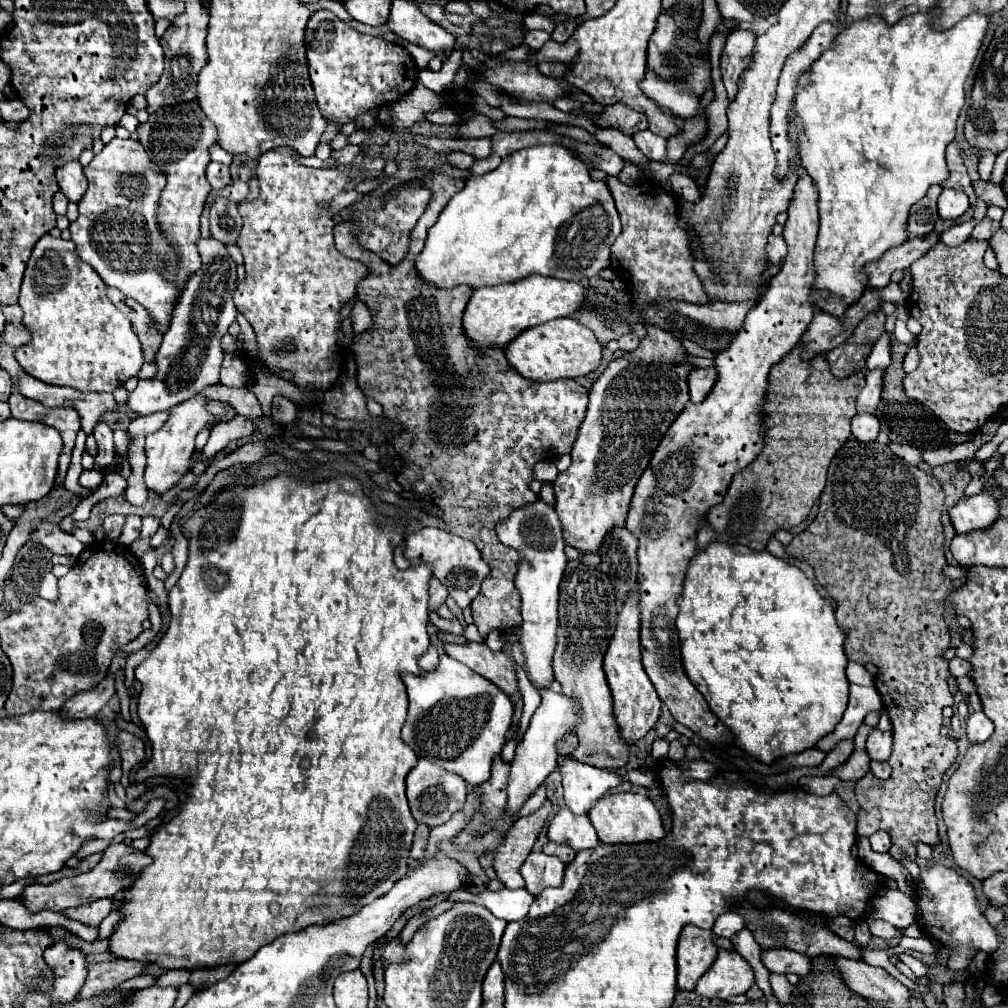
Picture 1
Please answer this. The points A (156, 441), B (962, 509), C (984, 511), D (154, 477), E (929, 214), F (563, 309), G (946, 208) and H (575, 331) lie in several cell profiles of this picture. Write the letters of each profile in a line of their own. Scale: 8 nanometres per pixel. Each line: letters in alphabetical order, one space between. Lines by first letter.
A D
B C
E
F
G
H

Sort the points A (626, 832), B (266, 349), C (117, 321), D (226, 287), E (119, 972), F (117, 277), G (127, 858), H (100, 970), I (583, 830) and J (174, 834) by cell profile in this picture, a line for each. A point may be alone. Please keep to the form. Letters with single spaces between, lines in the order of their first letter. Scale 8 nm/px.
A
B
C
D
E H
F
G
I
J

